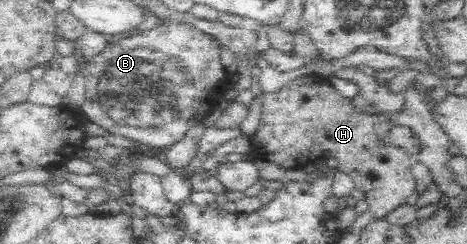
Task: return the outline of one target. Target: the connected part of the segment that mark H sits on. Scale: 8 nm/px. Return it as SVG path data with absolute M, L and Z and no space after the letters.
M315 75L298 77L297 79L294 79L294 81L286 82L280 89L274 90L273 92L264 92L261 95L261 101L262 109L258 129L256 129L255 135L252 138L249 138L253 143L250 152L255 153L259 159L273 161L285 169L298 169L308 163L315 162L321 155L327 154L335 157L338 159L337 167L339 171L349 175L354 182L355 188L365 193L365 201L368 203L369 211L375 220L386 220L386 217L388 217L388 215L390 215L394 209L398 209L400 205L404 205L404 203L408 201L408 197L410 197L410 195L415 192L417 185L416 178L414 178L414 174L412 173L413 156L411 156L411 153L401 148L378 148L378 141L382 139L382 135L384 135L386 131L390 131L390 129L392 129L392 124L379 113L368 115L356 112L351 105L351 100L338 93L336 89L333 88L332 83L326 84L324 81L322 81L322 79L320 79L320 77L315 77Z

